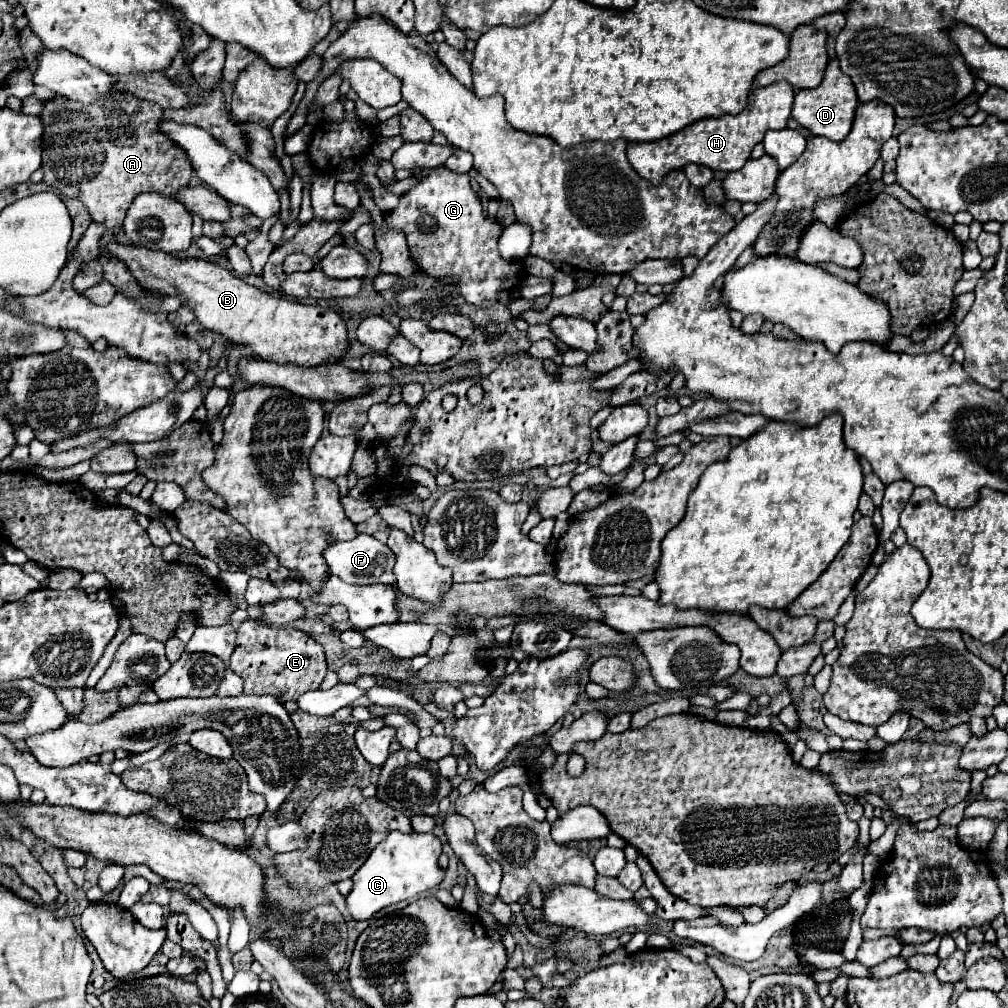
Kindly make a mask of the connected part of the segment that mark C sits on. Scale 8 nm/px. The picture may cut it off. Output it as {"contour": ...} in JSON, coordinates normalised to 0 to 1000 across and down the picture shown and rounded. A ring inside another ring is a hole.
{"contour":[[[388,825],[374,841],[368,845],[364,855],[352,865],[350,881],[344,889],[344,901],[352,913],[366,913],[376,903],[422,887],[438,877],[441,863],[434,859],[438,847],[438,835],[430,827],[398,827]]]}

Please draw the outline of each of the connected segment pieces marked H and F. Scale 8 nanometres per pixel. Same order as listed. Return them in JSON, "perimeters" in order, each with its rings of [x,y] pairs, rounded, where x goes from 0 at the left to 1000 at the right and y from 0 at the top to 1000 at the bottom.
{"perimeters":[[[[769,81],[759,87],[749,87],[743,95],[741,107],[731,115],[715,115],[715,117],[699,117],[693,119],[672,133],[656,137],[652,141],[624,141],[622,157],[626,165],[644,181],[656,183],[656,179],[666,169],[676,169],[682,163],[695,163],[705,169],[727,171],[733,169],[745,155],[749,143],[753,143],[761,129],[777,129],[787,105],[789,89],[781,81]]],[[[354,530],[354,534],[350,536],[328,540],[320,548],[320,554],[326,562],[326,567],[346,579],[390,579],[392,577],[390,548],[386,548],[384,540],[372,536],[366,530]]]]}

